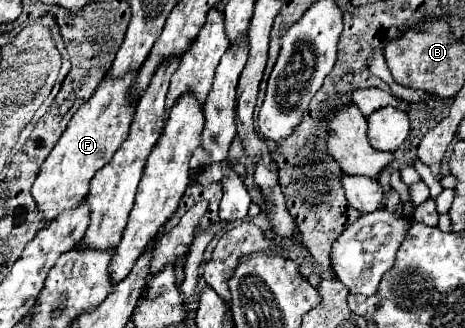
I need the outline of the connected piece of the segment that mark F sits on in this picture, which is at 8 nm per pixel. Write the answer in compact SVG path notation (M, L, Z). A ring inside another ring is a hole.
M132 71L122 79L104 77L94 95L74 113L74 117L68 123L68 129L64 131L64 135L44 161L32 185L32 197L36 201L40 221L44 221L46 225L52 223L62 211L74 209L84 203L94 173L102 169L106 163L110 163L118 147L126 141L136 111L136 105L128 103L126 95L130 93L136 75L138 71Z

